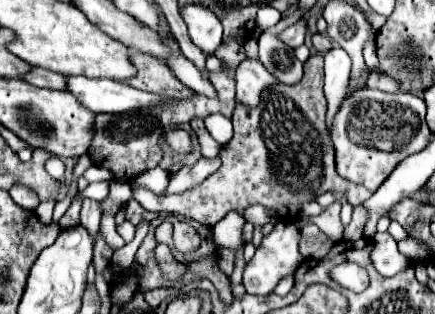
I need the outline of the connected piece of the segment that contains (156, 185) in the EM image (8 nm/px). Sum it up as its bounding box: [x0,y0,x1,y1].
[132,168,170,196]

